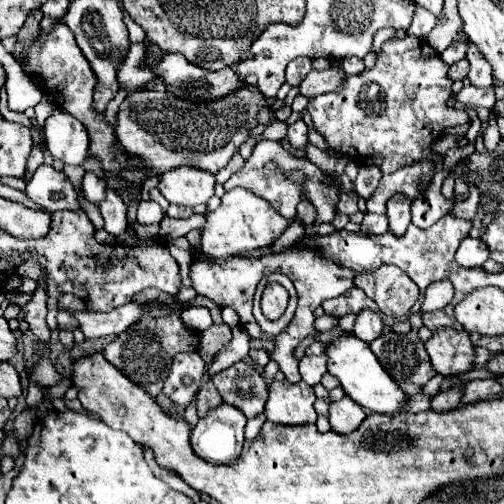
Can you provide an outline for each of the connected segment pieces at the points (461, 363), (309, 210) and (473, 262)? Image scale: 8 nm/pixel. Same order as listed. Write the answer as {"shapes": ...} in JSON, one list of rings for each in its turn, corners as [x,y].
{"shapes":[[[[451,328],[435,332],[433,338],[425,342],[425,348],[431,356],[435,372],[443,376],[463,374],[473,370],[475,348],[467,332],[457,332]]],[[[299,204],[299,206],[297,206],[297,216],[301,218],[301,222],[303,222],[305,226],[311,226],[317,214],[315,214],[313,204]]],[[[465,238],[455,252],[455,260],[463,268],[483,266],[487,258],[489,258],[489,248],[479,238]]]]}

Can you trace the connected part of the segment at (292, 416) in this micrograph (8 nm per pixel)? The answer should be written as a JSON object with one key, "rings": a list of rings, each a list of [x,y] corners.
{"rings":[[[273,380],[269,386],[265,416],[275,424],[315,424],[317,412],[313,408],[313,402],[313,388],[303,380],[297,384],[291,384],[287,380]]]}

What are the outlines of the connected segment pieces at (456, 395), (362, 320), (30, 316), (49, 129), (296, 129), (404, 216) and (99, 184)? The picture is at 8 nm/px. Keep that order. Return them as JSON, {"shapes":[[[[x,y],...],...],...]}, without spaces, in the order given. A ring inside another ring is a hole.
{"shapes":[[[[463,384],[461,386],[451,386],[447,392],[439,392],[431,398],[431,410],[433,412],[447,412],[447,410],[455,410],[459,406],[463,394]]],[[[363,310],[357,314],[357,322],[355,322],[355,330],[353,330],[353,334],[357,338],[371,344],[373,340],[377,340],[381,336],[381,332],[383,332],[383,322],[377,312]]],[[[41,278],[37,282],[37,290],[33,292],[33,298],[23,306],[23,310],[27,312],[27,322],[29,322],[29,328],[33,330],[33,334],[43,342],[43,344],[49,344],[51,340],[51,332],[45,324],[45,316],[47,316],[47,294],[45,294],[45,280]]],[[[57,106],[45,120],[43,136],[47,150],[65,164],[81,164],[85,160],[89,148],[87,130],[69,112],[63,112],[63,108]]],[[[297,120],[293,126],[289,126],[287,140],[297,148],[295,156],[297,156],[297,158],[305,158],[305,154],[303,154],[301,148],[307,144],[307,124],[305,124],[303,120]]],[[[395,194],[391,196],[391,200],[387,202],[387,216],[389,216],[389,230],[395,236],[401,236],[407,226],[411,224],[411,198],[403,196],[403,194]]],[[[95,174],[83,176],[83,192],[93,204],[99,204],[105,198],[105,188],[107,188],[107,184],[103,178],[99,178]]]]}

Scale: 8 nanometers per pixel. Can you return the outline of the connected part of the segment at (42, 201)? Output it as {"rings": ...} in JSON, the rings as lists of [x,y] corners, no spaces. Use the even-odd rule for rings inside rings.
{"rings":[[[41,164],[31,182],[27,184],[27,192],[25,192],[35,204],[43,206],[47,212],[55,212],[55,210],[79,210],[79,200],[77,200],[77,192],[71,184],[71,180],[55,170],[53,166]]]}

